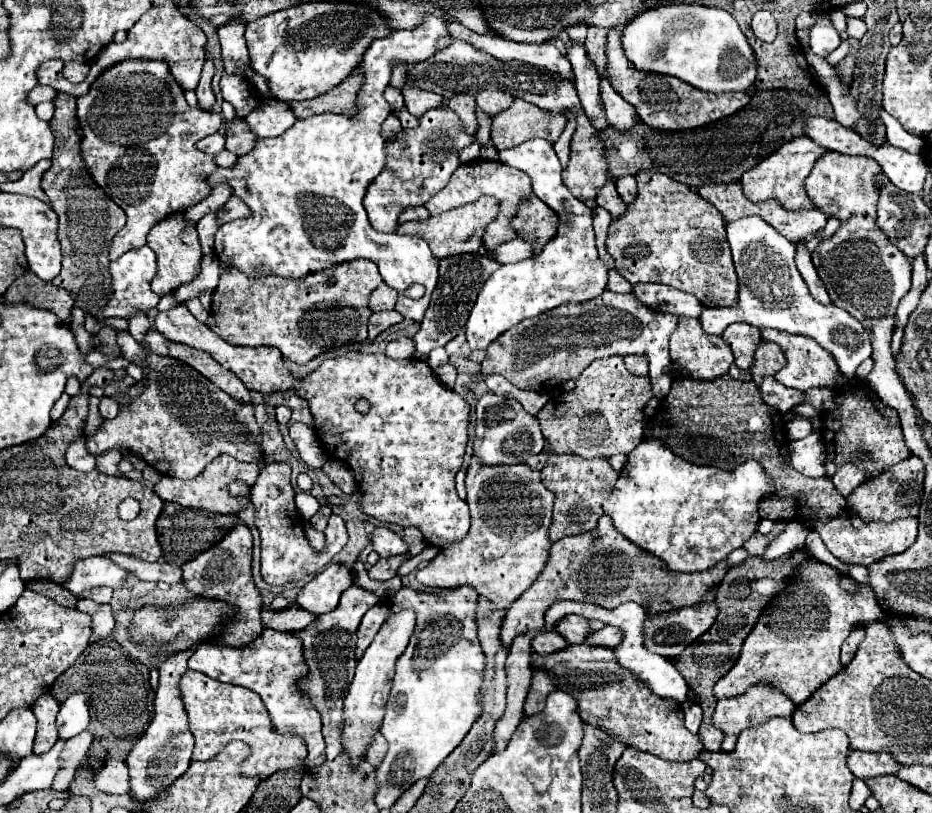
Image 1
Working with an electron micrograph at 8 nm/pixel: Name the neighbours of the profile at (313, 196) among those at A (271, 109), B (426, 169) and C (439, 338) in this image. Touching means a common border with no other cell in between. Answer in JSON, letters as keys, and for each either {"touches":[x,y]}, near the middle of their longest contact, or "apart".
{"A":{"touches":[281,134]},"B":{"touches":[365,194]},"C":{"touches":[431,292]}}

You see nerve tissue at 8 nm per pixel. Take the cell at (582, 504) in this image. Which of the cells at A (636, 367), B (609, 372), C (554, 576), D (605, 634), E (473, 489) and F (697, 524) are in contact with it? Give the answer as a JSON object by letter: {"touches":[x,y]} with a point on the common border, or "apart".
{"A":"apart","B":{"touches":[579,455]},"C":{"touches":[580,533]},"D":"apart","E":{"touches":[552,505]},"F":{"touches":[609,494]}}

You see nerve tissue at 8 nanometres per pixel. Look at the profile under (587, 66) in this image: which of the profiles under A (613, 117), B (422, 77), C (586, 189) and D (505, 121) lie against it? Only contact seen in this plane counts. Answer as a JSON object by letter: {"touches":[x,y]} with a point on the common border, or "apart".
{"A":{"touches":[600,95]},"B":{"touches":[576,92]},"C":{"touches":[587,116]},"D":"apart"}

